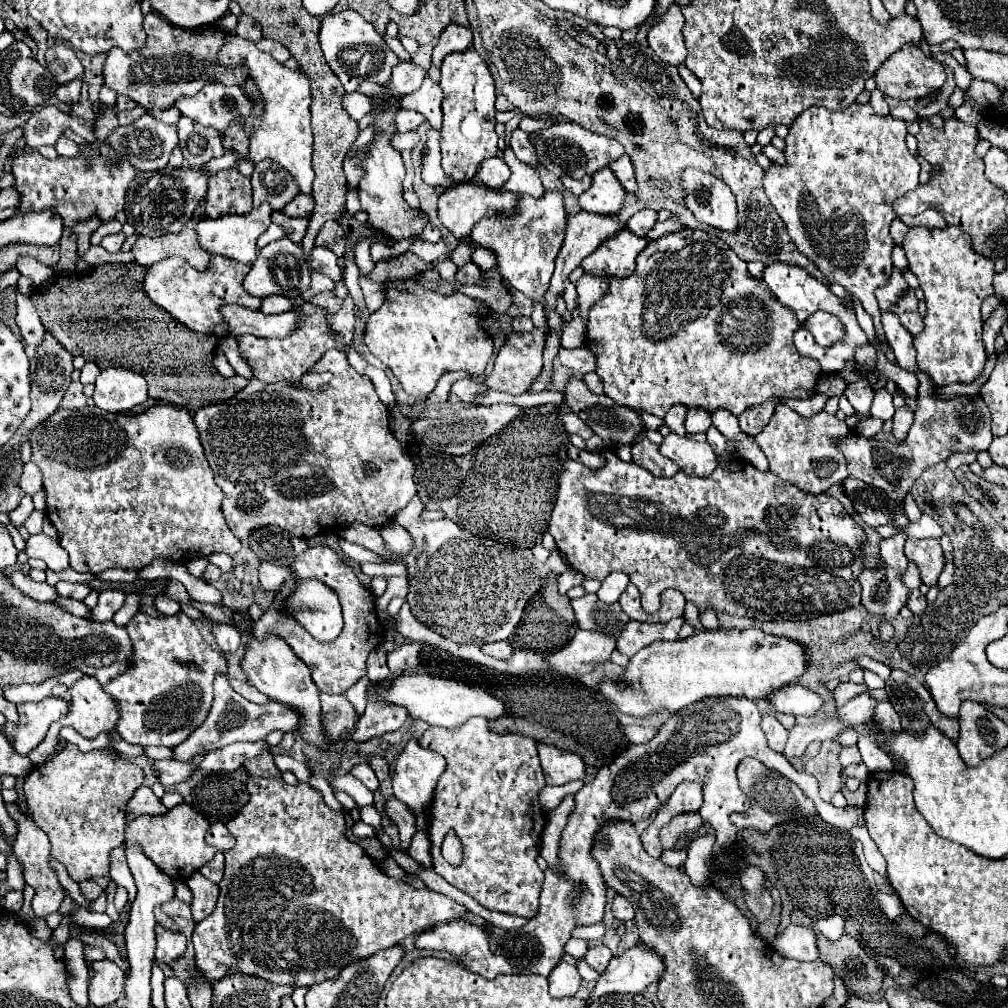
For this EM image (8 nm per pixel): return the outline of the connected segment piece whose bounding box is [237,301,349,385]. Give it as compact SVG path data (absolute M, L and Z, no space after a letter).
M307 301L301 305L293 303L291 311L295 311L295 315L299 315L299 329L295 333L291 333L291 337L263 339L263 337L255 337L255 335L243 335L237 339L237 347L243 355L243 359L249 363L253 375L259 381L265 381L265 383L287 381L291 385L301 385L301 375L307 373L309 369L313 369L325 351L329 351L329 349L339 349L343 353L349 351L349 345L341 337L337 337L335 331L329 327L325 307L317 307Z

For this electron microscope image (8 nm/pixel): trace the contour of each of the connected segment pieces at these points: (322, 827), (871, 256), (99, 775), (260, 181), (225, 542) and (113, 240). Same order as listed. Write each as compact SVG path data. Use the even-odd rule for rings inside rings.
M249 777L249 781L245 783L247 791L249 791L249 803L227 823L227 829L231 831L231 835L237 839L235 847L229 849L225 853L225 875L219 883L221 887L221 895L219 895L219 901L217 901L217 907L213 909L213 913L199 921L195 925L195 931L193 931L193 945L195 945L195 967L197 971L203 975L203 977L213 977L213 983L215 981L221 981L223 977L231 975L231 973L241 973L241 975L251 975L251 977L261 977L265 981L271 981L271 983L277 983L277 985L303 985L303 987L311 987L315 983L321 983L325 979L333 979L337 977L337 973L343 969L343 965L351 963L351 961L357 961L357 959L363 959L363 957L369 957L373 955L375 951L379 949L389 949L393 945L397 945L401 939L409 937L409 935L415 935L415 933L421 933L433 925L439 925L439 923L445 923L445 921L455 921L455 919L461 919L465 917L469 911L467 907L455 903L453 899L437 893L437 891L431 891L429 887L413 887L409 881L405 879L393 879L389 875L385 875L379 865L365 855L365 851L357 845L357 843L351 843L345 835L343 835L343 829L345 829L345 815L343 811L333 811L325 805L321 793L313 787L309 787L307 783L297 783L297 785L287 785L283 779L265 779L265 777Z
M853 103L843 111L829 111L823 107L811 107L803 111L785 139L787 165L771 165L763 177L767 197L779 217L783 219L789 237L797 249L809 257L819 271L831 281L843 285L855 299L861 301L863 309L871 315L879 341L885 341L881 313L875 299L875 289L889 281L893 263L891 249L893 239L889 235L889 225L897 217L893 211L893 201L909 193L919 185L919 161L909 153L905 145L907 123L893 117L879 117L869 103Z
M65 743L43 765L35 765L23 785L27 799L27 809L23 813L27 813L27 817L31 817L31 821L35 821L35 825L39 825L49 835L53 845L51 855L67 867L69 877L77 883L109 875L110 851L122 846L125 840L125 805L133 797L135 789L143 785L143 769L113 757L111 749L113 747L103 747L83 753L77 745Z
M265 159L255 165L251 183L253 207L269 203L273 211L283 211L283 205L287 205L299 193L299 187L295 185L291 173L287 173L277 161L271 159Z
M85 405L83 409L57 409L49 421L43 421L43 425L39 425L39 429L31 431L29 437L31 443L31 461L41 469L43 473L43 489L47 495L47 517L49 521L55 525L55 529L59 531L59 541L61 547L69 553L69 563L75 571L79 573L99 573L111 567L119 567L119 569L143 569L147 565L151 565L155 559L167 559L167 561L175 561L175 563L185 563L189 559L195 557L207 557L215 551L223 551L227 555L235 555L241 549L241 541L231 533L231 529L227 529L223 511L221 511L221 501L223 501L223 491L219 489L219 485L213 481L213 471L209 469L209 463L203 455L203 447L199 441L199 431L193 425L191 415L187 413L187 409L183 407L175 407L175 405L153 405L147 411L139 413L139 415L117 415L117 413L107 413L99 407L91 407Z
M117 233L117 235L107 235L107 237L101 241L101 245L103 245L109 253L117 253L117 251L121 249L123 241L125 241L125 235L123 235L123 233Z

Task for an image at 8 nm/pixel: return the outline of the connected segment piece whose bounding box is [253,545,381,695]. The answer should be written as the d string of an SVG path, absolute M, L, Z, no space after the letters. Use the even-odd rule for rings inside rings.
M327 545L309 547L305 553L295 557L291 569L293 569L295 577L299 577L299 579L309 579L309 577L321 579L323 583L327 583L339 595L339 601L341 601L341 607L343 607L343 619L345 619L345 627L343 627L341 635L331 643L315 641L301 625L297 625L293 619L285 617L281 613L279 601L275 601L271 605L271 609L267 609L261 615L261 619L253 625L253 637L257 641L263 641L269 635L277 635L309 667L311 677L313 677L315 685L319 687L319 691L333 693L333 695L343 695L349 687L353 687L367 673L367 669L365 669L367 655L381 641L381 637L379 637L379 619L377 619L377 613L375 613L375 597L373 597L371 589L367 589L359 583L353 569L339 557L339 553L333 551Z

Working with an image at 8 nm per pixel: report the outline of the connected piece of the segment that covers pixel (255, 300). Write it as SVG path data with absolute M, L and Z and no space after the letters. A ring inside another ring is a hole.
M221 255L211 257L207 271L193 269L183 257L167 257L147 269L145 293L149 295L151 301L155 301L159 307L163 307L167 313L171 313L179 323L183 323L191 331L225 337L227 325L221 313L217 311L219 305L239 303L249 309L259 309L261 305L259 297L253 297L243 289L243 277L249 273L249 269L251 265L243 265L239 261L231 261Z

